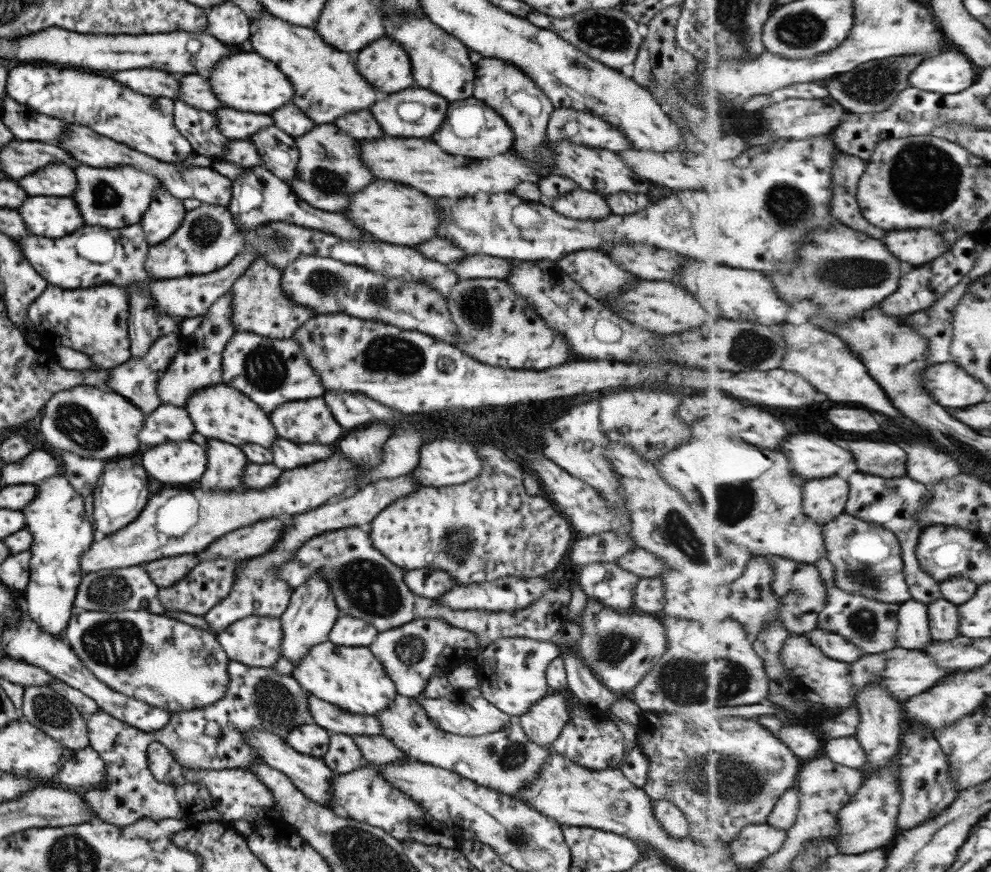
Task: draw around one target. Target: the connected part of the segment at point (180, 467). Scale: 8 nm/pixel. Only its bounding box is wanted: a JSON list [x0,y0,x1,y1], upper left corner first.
[142,440,206,484]

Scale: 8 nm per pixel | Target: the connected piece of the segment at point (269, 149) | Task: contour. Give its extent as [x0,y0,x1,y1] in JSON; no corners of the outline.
[248,125,299,185]

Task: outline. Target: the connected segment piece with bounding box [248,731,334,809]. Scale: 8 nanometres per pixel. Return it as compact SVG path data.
M255 731L248 736L248 742L253 750L258 751L258 755L264 759L264 763L279 772L282 772L295 786L304 793L312 802L320 806L332 809L332 796L334 796L333 773L323 762L322 758L300 754L293 750L284 739L280 739L272 733L265 731Z

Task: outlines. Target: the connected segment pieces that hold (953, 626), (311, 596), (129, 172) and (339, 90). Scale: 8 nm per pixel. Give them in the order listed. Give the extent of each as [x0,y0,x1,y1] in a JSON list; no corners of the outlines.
[[929,598,962,640],[279,572,340,666],[71,164,164,229],[249,12,376,124]]

